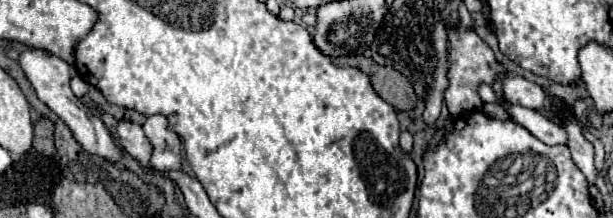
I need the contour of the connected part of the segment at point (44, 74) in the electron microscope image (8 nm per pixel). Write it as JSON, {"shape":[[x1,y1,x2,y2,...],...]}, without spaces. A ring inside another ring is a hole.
{"shape":[[31,49,31,51,21,53,19,63,21,63,21,69,25,71,27,79,29,79,31,85,35,87,37,97,39,97,55,115,59,115,59,119,69,127,69,131,73,133,73,137,79,141,79,145,81,145,87,153,97,155,97,157,101,157,101,159,107,159,107,161,111,161,111,163,117,163,117,161,125,155,125,151,115,145,115,141,113,141,111,133,107,131,103,119,97,117,97,115,93,115,93,113,89,111,89,107,85,107,85,103,73,95,73,91,71,91,71,87,69,87,69,81,77,75,75,65,69,65,69,63,65,63,63,59,53,57,53,55,49,55,47,51,39,51,39,49]]}

